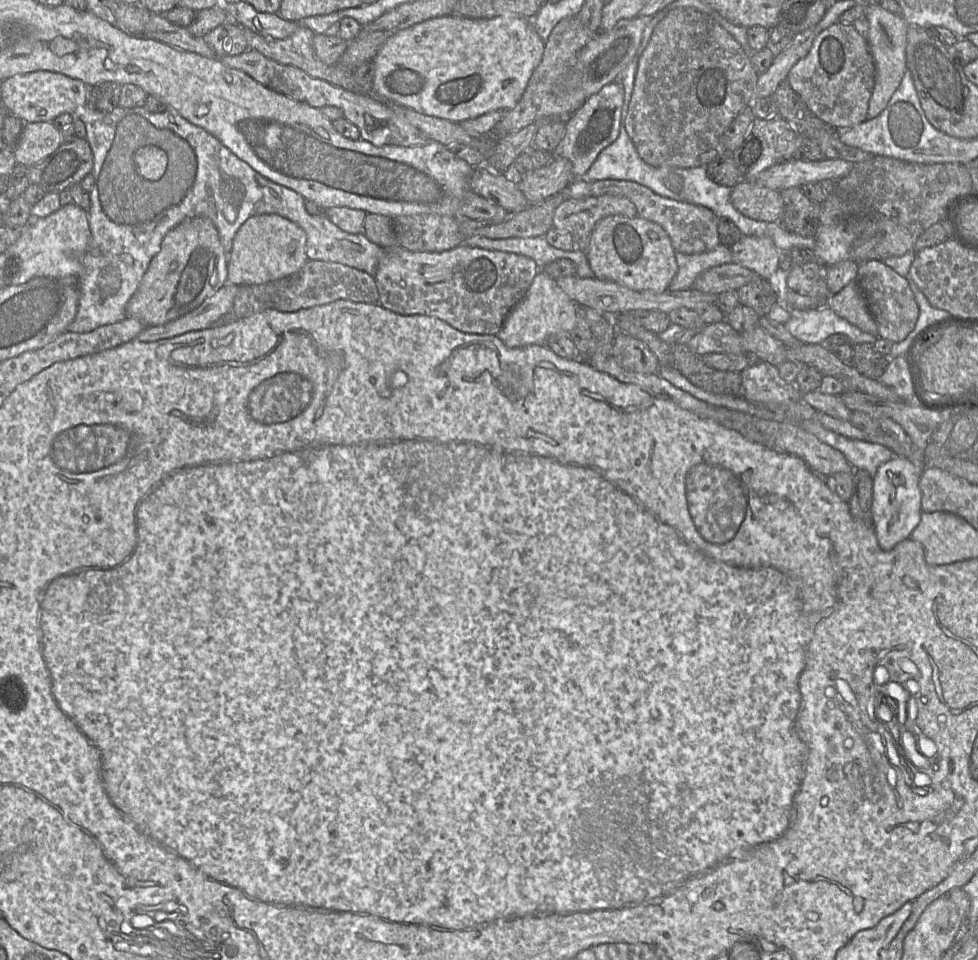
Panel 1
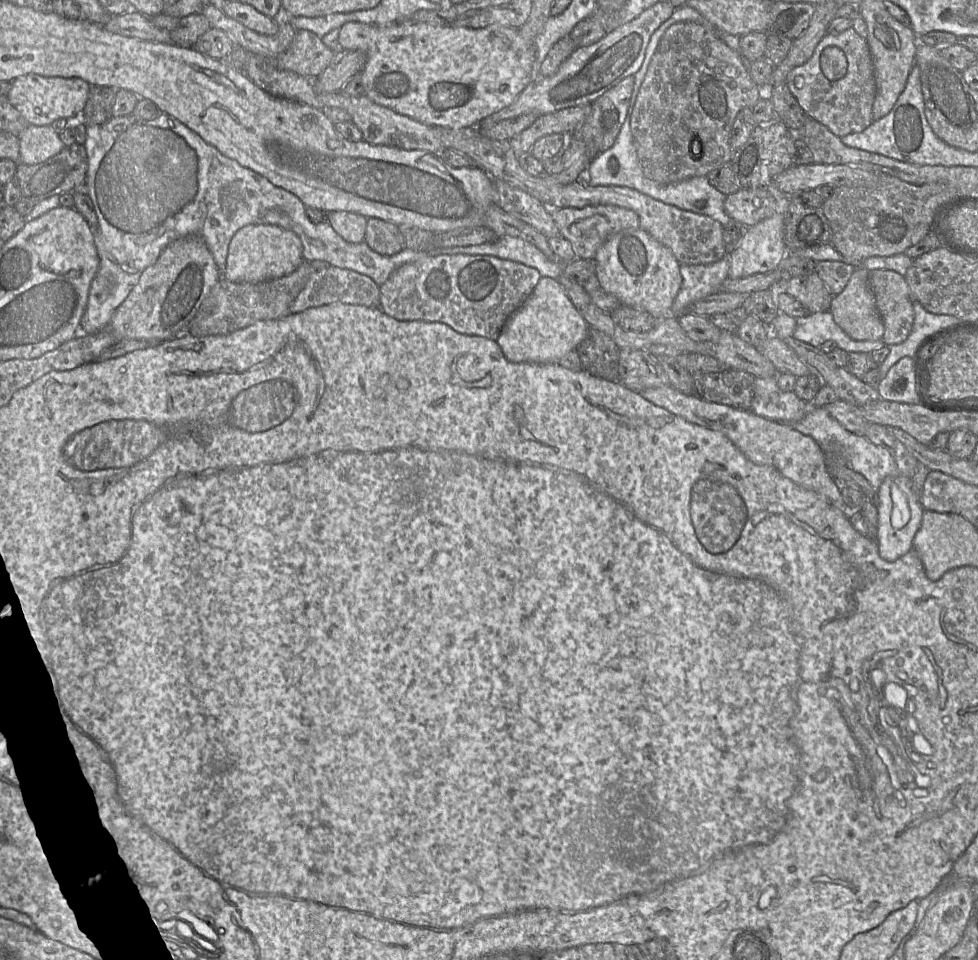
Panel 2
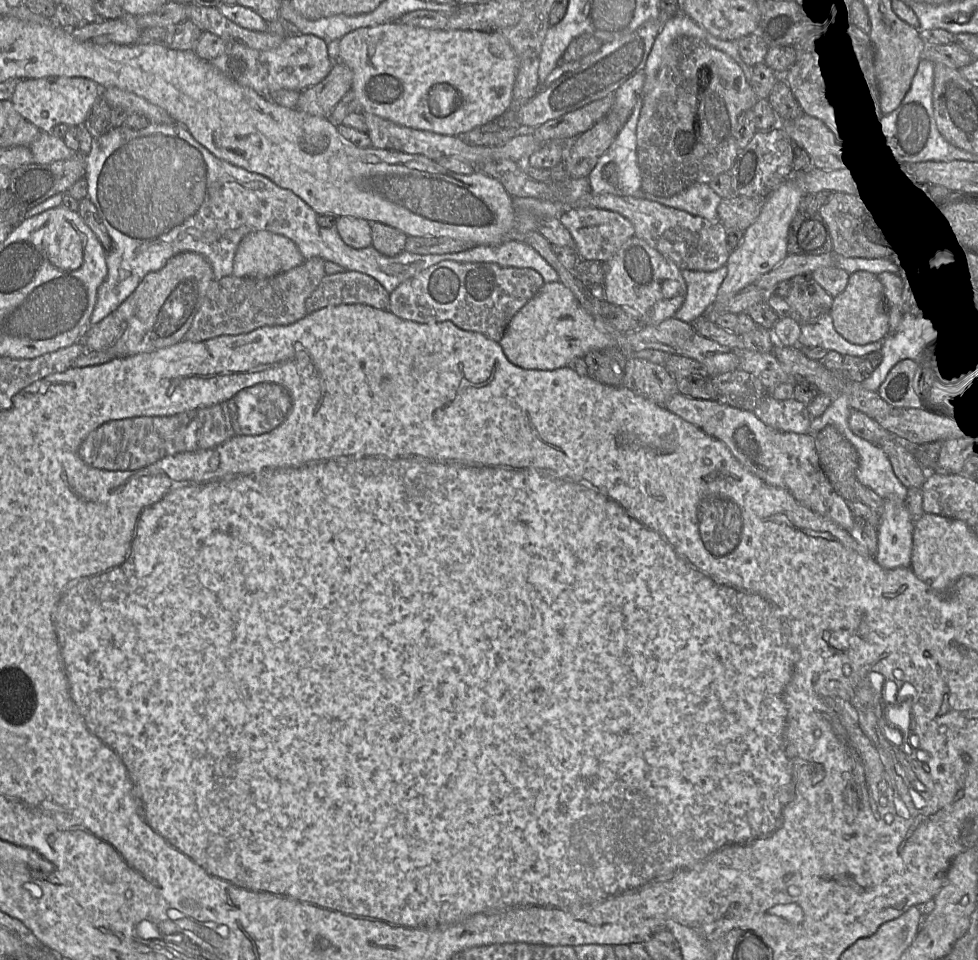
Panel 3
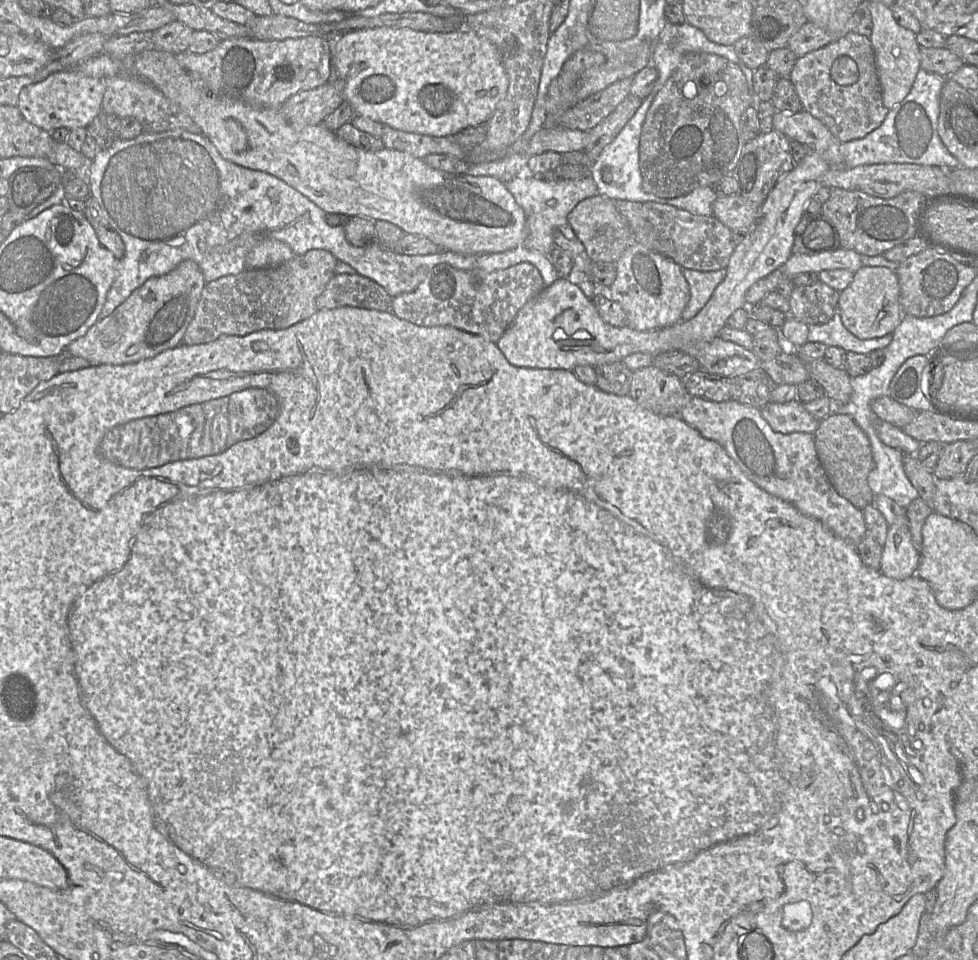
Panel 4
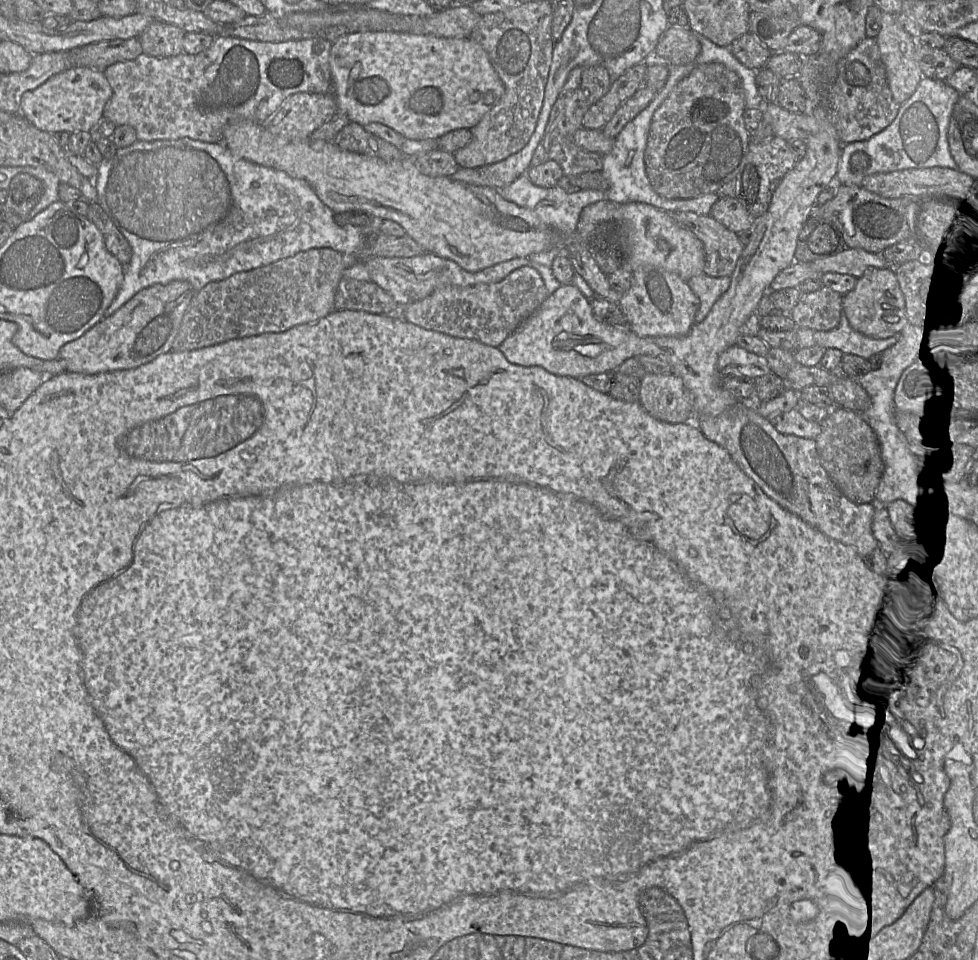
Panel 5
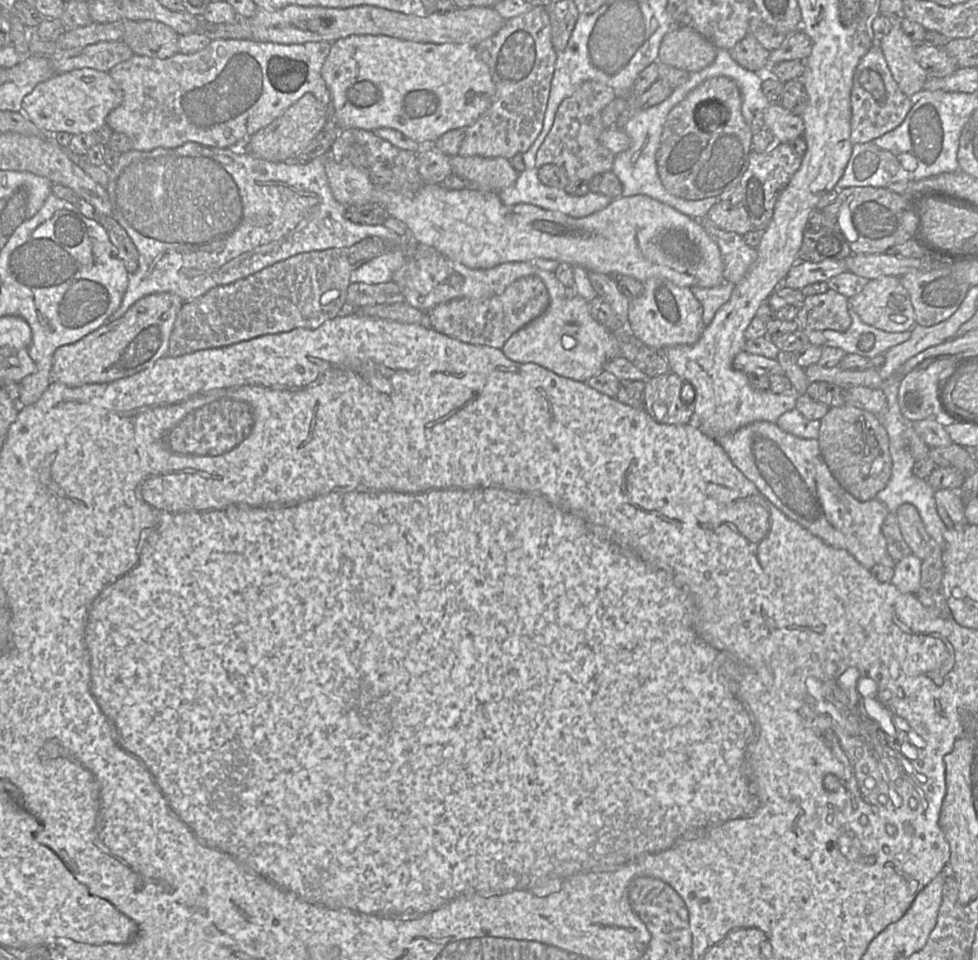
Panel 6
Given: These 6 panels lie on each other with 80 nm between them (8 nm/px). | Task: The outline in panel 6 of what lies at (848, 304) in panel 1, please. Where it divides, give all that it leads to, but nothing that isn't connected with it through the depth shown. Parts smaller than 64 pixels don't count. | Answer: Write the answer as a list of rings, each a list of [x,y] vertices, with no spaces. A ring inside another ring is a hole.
[[[880,276],[871,279],[858,294],[848,298],[848,301],[849,306],[864,323],[885,332],[908,331],[916,324],[909,294],[902,286],[899,277]]]

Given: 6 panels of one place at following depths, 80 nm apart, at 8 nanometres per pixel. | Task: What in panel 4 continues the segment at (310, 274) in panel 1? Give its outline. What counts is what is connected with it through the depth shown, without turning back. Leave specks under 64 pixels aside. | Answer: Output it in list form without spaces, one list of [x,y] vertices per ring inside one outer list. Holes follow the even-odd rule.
[[[336,274],[317,298],[318,310],[357,307],[392,312],[392,297],[375,281],[356,274]]]

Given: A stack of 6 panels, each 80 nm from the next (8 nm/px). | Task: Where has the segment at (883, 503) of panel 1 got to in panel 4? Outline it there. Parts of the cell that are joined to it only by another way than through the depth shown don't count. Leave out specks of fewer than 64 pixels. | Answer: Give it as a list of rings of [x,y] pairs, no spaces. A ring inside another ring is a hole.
[[[908,523],[889,525],[882,547],[880,571],[885,576],[903,580],[916,575],[919,551],[914,546]]]

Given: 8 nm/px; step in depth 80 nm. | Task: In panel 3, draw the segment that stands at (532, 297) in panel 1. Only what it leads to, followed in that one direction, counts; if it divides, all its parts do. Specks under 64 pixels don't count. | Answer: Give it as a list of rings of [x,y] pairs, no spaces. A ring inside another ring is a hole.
[[[560,281],[544,283],[535,296],[511,319],[499,345],[512,364],[536,370],[566,367],[574,358],[584,358],[591,351],[616,346],[612,336],[598,326],[594,316],[581,306],[572,291]]]

